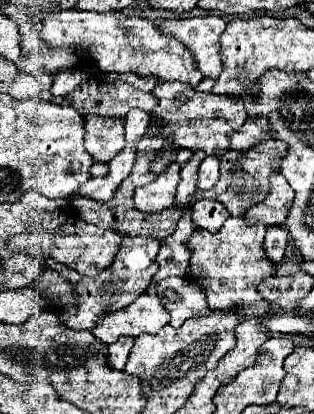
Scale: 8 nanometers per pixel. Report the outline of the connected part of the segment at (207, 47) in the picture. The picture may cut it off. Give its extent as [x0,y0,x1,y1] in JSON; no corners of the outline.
[156,17,226,77]

